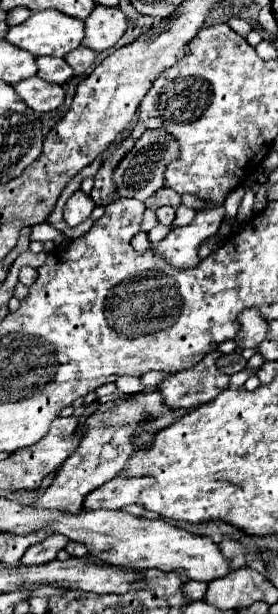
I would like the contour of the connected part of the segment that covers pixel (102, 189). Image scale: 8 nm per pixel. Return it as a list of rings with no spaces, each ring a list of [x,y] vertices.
[[[128,137],[128,139],[124,139],[122,141],[122,145],[120,147],[116,147],[108,157],[106,157],[106,161],[104,161],[104,165],[100,167],[100,171],[96,173],[96,177],[94,177],[94,187],[92,187],[92,195],[94,195],[94,203],[96,205],[106,205],[106,203],[112,203],[118,195],[116,195],[116,191],[114,191],[114,183],[112,183],[112,169],[114,169],[114,165],[116,163],[120,163],[120,159],[128,153],[128,151],[132,151],[132,145],[134,145],[134,141]]]

